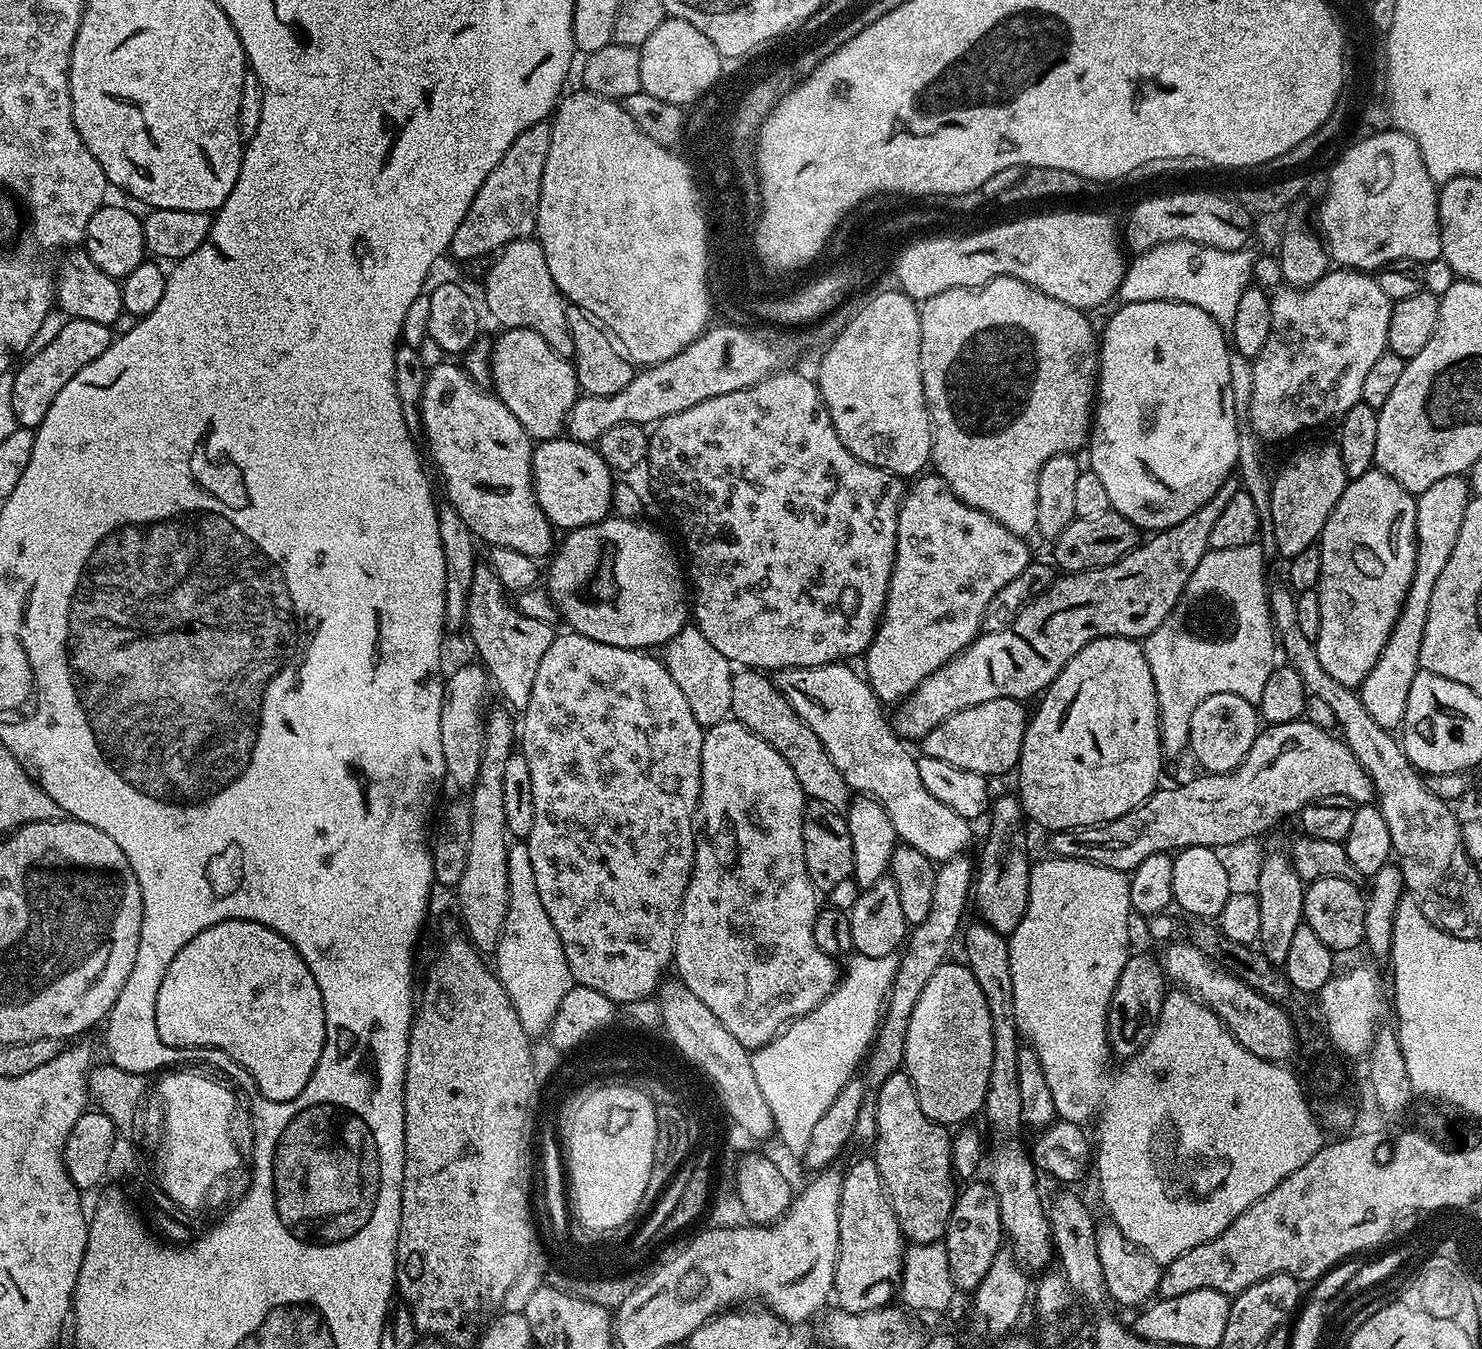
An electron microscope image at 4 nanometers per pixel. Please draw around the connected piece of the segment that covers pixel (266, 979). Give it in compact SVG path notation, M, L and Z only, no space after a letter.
M223 920L202 934L194 934L178 954L174 954L174 962L170 962L170 970L166 970L166 978L162 978L162 986L158 986L158 1002L154 1002L154 1022L158 1022L158 1038L166 1042L166 1046L183 1050L183 1048L217 1048L225 1052L240 1068L245 1068L252 1075L256 1088L263 1099L270 1104L290 1102L306 1090L306 1082L314 1074L318 1062L322 1058L322 1046L326 1042L326 1010L322 1006L322 990L318 990L318 982L314 982L314 974L310 974L310 966L294 950L294 946L283 936L258 922L249 920Z

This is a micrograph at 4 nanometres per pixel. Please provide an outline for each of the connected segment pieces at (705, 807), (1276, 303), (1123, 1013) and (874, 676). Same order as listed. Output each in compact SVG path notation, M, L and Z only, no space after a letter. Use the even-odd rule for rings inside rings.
M726 719L718 722L704 733L702 742L702 786L700 787L700 805L696 808L698 835L692 877L686 886L686 894L680 911L680 921L676 927L676 951L674 953L674 972L681 984L685 984L698 998L698 1002L706 1002L706 1007L716 1015L718 1022L742 1042L742 1046L755 1050L771 1042L785 1026L799 1016L805 1016L814 1010L836 988L836 981L842 972L836 964L837 957L818 950L818 942L814 942L814 918L818 911L818 893L810 882L810 874L806 870L806 850L802 842L802 822L804 821L804 805L806 797L794 770L790 770L790 762L770 746L758 734L754 734L737 720Z
M1333 267L1314 286L1309 288L1290 288L1280 286L1280 289L1270 296L1272 302L1272 313L1270 314L1270 338L1266 338L1266 346L1252 360L1254 370L1254 398L1252 399L1252 413L1250 422L1252 429L1256 431L1261 441L1268 440L1288 440L1291 436L1296 436L1299 432L1308 432L1311 428L1324 428L1327 424L1335 425L1350 410L1350 406L1361 403L1362 381L1366 379L1366 374L1374 366L1377 358L1382 358L1382 354L1388 351L1388 335L1390 334L1390 314L1394 301L1386 294L1382 294L1382 286L1378 286L1376 276L1358 272L1351 268Z
M1146 953L1129 955L1119 965L1112 985L1112 997L1108 1003L1108 1047L1116 1058L1137 1056L1150 1042L1162 1014L1166 995L1166 977L1161 961ZM1124 964L1124 965L1123 965ZM1121 966L1121 968L1120 968Z
M921 474L907 485L898 510L896 557L884 614L876 628L876 637L862 657L863 675L881 705L899 705L922 681L930 678L934 670L946 666L950 658L966 650L966 646L980 635L990 598L994 598L1006 582L1014 582L1030 562L1028 548L1024 544L1027 544L1025 537L1015 536L1002 526L1002 522L990 518L990 514L957 498L942 477Z

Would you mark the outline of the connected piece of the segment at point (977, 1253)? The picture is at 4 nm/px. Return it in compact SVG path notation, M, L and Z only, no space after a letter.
M965 1183L959 1189L956 1199L952 1201L952 1213L948 1219L948 1228L942 1237L948 1259L948 1278L951 1287L953 1289L961 1288L965 1294L976 1291L982 1278L986 1278L986 1270L990 1270L994 1258L1002 1250L998 1194L994 1194L991 1183L976 1183Z

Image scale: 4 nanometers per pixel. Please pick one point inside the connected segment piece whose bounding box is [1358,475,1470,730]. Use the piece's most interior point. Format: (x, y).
(1439, 511)

